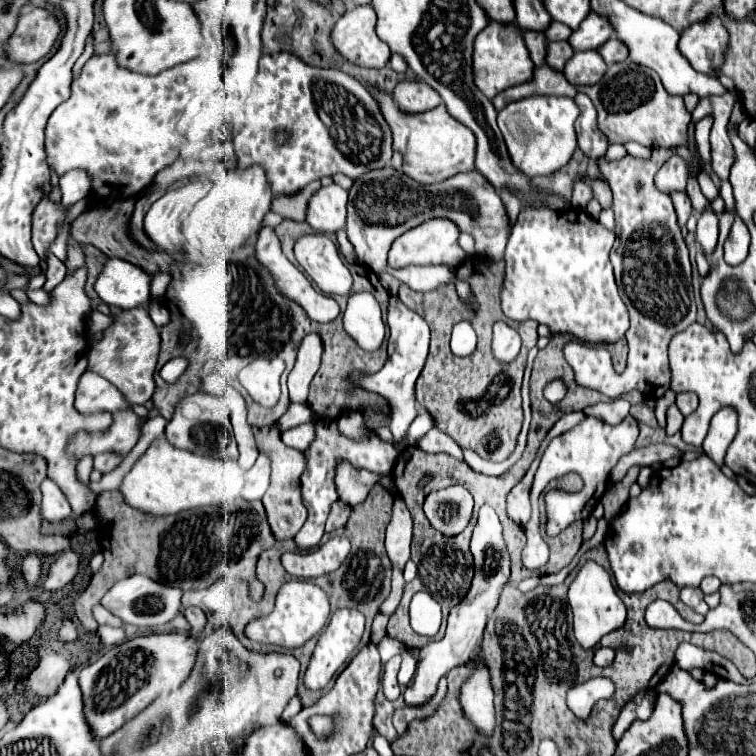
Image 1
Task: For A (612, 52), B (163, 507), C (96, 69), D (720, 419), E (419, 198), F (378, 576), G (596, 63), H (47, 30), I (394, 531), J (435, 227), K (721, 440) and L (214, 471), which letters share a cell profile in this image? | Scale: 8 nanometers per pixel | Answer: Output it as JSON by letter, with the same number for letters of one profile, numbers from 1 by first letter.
{"A":1,"B":2,"C":3,"D":4,"E":5,"F":6,"G":7,"H":8,"I":9,"J":10,"K":4,"L":2}

